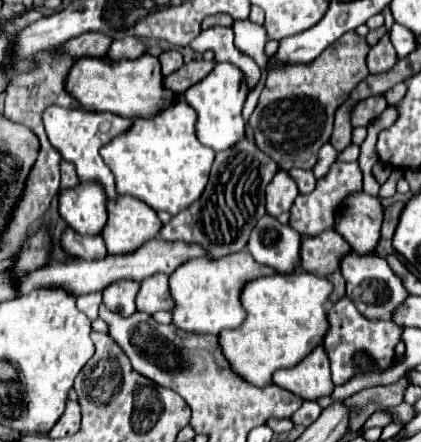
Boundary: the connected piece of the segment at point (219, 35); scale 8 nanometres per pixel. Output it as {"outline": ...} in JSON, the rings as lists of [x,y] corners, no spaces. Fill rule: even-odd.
{"outline":[[[212,26],[208,30],[202,30],[192,42],[190,48],[194,52],[206,52],[206,50],[214,50],[216,54],[216,62],[232,62],[236,64],[244,74],[246,74],[246,82],[250,84],[250,88],[256,86],[256,62],[240,52],[234,42],[232,42],[232,28],[222,28],[222,26]]]}

